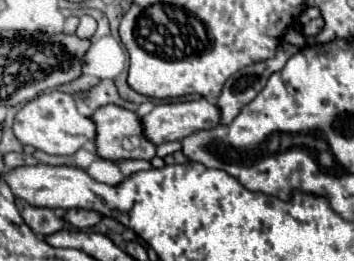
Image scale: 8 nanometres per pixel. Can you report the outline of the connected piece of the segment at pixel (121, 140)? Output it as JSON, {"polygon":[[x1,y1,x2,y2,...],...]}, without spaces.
{"polygon":[[105,105,97,109,91,119,97,127,97,155,109,161,121,159,153,159,155,145,145,137,143,123,137,113]]}

